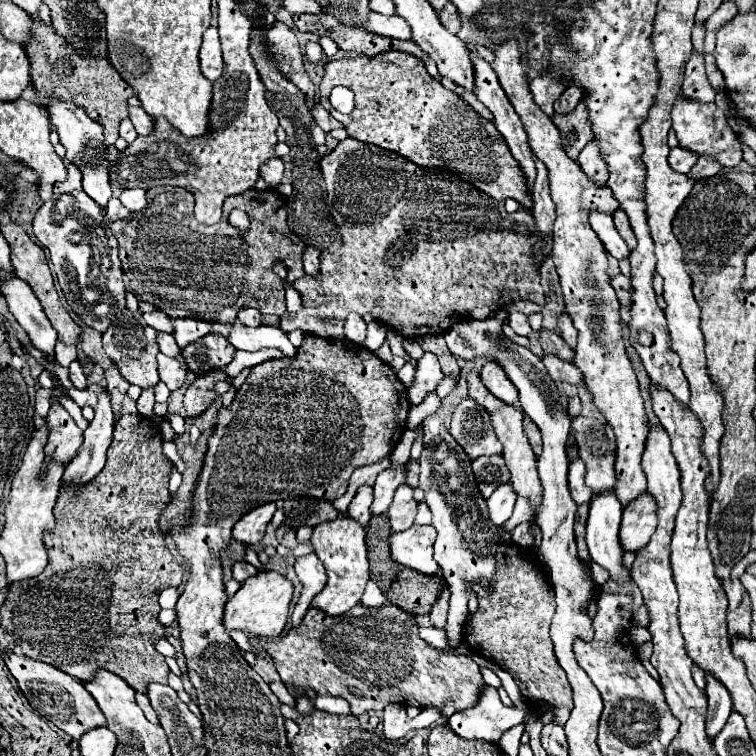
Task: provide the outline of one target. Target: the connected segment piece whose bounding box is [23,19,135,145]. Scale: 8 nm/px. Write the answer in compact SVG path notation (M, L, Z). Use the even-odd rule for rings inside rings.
M33 19L31 41L23 45L25 55L29 55L31 65L31 83L37 91L37 99L41 107L49 107L51 99L61 99L67 103L77 103L91 119L101 123L103 127L103 143L113 145L119 137L119 123L127 117L127 99L135 95L135 91L121 79L121 75L111 67L111 63L97 55L79 55L73 47L69 47L67 39L61 39L53 31L49 23L41 19Z

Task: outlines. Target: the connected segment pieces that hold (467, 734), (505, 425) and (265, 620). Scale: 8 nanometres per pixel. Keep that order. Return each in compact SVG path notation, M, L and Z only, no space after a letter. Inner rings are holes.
M485 685L477 699L477 705L451 715L449 727L465 740L497 743L507 729L521 725L523 719L527 719L525 709L505 707L499 699L497 689Z
M471 369L467 373L467 385L469 385L469 397L479 403L485 411L489 411L489 419L493 423L493 429L495 429L495 435L497 439L503 443L503 459L511 471L511 483L513 483L513 489L517 491L517 495L521 497L527 497L533 505L533 511L537 511L537 503L541 503L541 479L537 475L537 459L533 455L533 449L523 433L523 413L507 403L501 403L497 397L489 395L489 391L485 389L485 385L481 383L479 379L479 371L477 369Z
M259 571L255 577L249 577L233 597L229 597L223 623L227 629L245 631L251 637L277 637L287 625L291 597L293 583L287 577L277 571Z

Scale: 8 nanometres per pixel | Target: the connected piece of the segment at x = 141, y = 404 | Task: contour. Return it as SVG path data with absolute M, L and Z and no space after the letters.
M145 389L145 391L141 393L141 397L137 399L137 411L139 411L143 417L151 417L151 413L153 413L153 403L155 403L155 399L153 399L153 389Z

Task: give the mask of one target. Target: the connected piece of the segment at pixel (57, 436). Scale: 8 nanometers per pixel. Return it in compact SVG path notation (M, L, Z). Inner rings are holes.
M53 403L45 421L49 425L49 441L45 447L47 461L61 461L67 465L83 443L83 431L59 403Z

